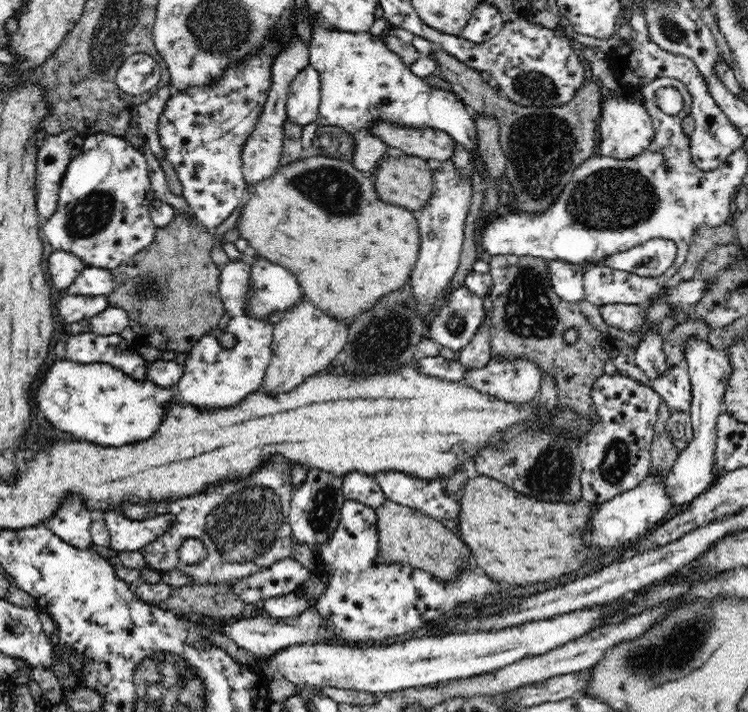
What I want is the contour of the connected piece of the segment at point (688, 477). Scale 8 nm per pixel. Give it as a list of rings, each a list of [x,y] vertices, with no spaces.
[[[686,340],[684,346],[684,362],[687,363],[691,380],[690,416],[693,428],[692,440],[679,452],[673,467],[666,477],[665,492],[673,506],[684,506],[701,495],[715,480],[712,465],[716,448],[716,420],[720,412],[725,410],[724,395],[726,381],[731,373],[729,352],[712,347],[706,340]]]

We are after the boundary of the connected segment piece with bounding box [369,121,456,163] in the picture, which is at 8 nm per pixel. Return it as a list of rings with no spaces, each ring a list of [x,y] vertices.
[[[376,121],[369,126],[369,131],[386,145],[430,163],[450,161],[456,146],[448,133],[432,127],[400,127],[390,121]]]

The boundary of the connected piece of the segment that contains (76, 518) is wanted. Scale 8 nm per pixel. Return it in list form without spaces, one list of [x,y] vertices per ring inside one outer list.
[[[72,496],[46,526],[70,546],[86,550],[93,545],[90,536],[91,524],[92,514],[88,512],[88,508],[80,502],[78,496]]]

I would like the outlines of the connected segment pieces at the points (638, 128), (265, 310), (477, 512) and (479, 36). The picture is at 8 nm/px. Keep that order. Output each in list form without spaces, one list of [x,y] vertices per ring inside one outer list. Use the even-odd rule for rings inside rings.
[[[624,94],[621,97],[609,95],[602,102],[602,112],[598,120],[600,124],[598,125],[597,152],[600,155],[608,155],[610,158],[630,160],[650,146],[655,134],[653,122],[644,103],[638,103],[633,100],[633,97],[627,97]]]
[[[262,257],[254,260],[256,262],[251,266],[251,278],[248,280],[246,313],[268,319],[272,312],[288,310],[304,298],[296,277],[290,271]]]
[[[479,475],[474,480],[469,479],[460,492],[456,523],[461,539],[470,549],[473,564],[478,570],[500,583],[517,587],[558,580],[565,574],[580,570],[591,556],[596,557],[607,551],[608,548],[595,550],[587,544],[591,535],[589,520],[598,507],[597,502],[585,502],[583,499],[576,502],[546,502],[528,498],[510,487],[506,488],[494,478]]]
[[[484,2],[478,4],[472,10],[472,16],[468,24],[464,26],[464,30],[460,30],[459,36],[476,44],[494,38],[504,24],[500,15],[496,7]]]

